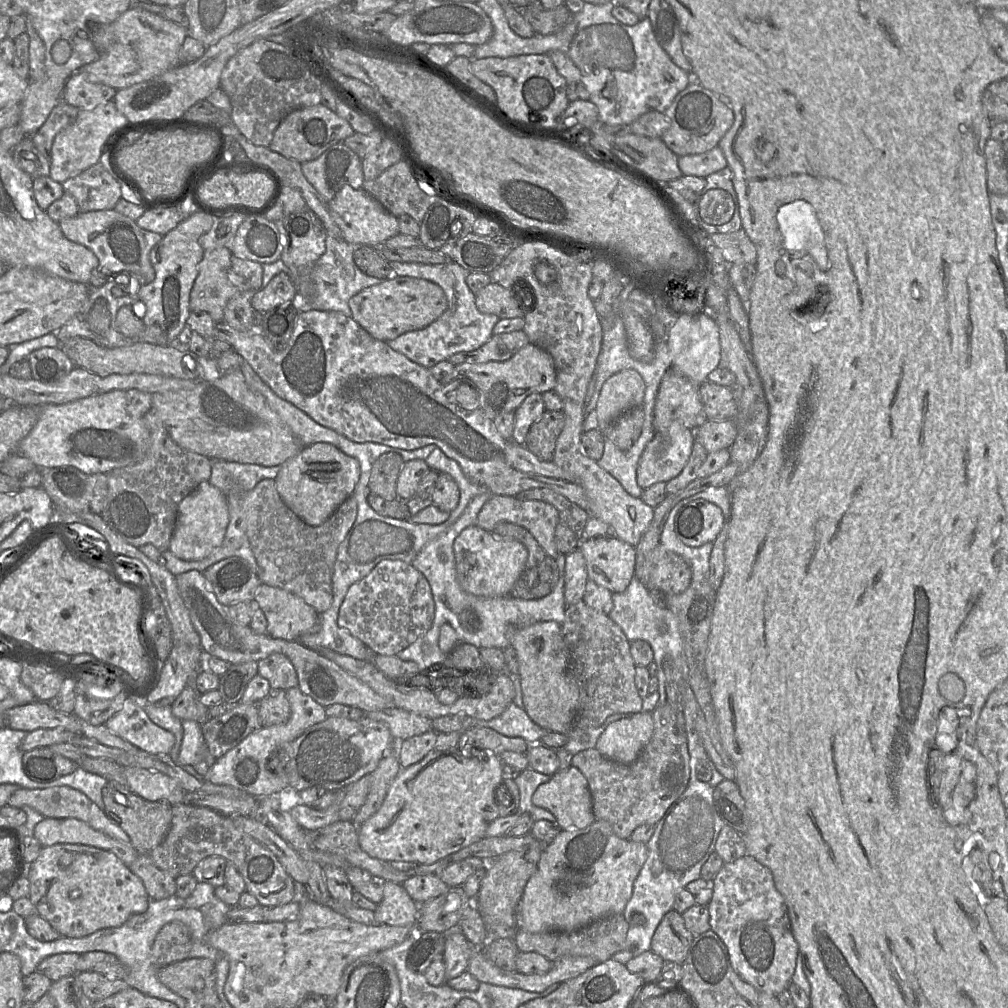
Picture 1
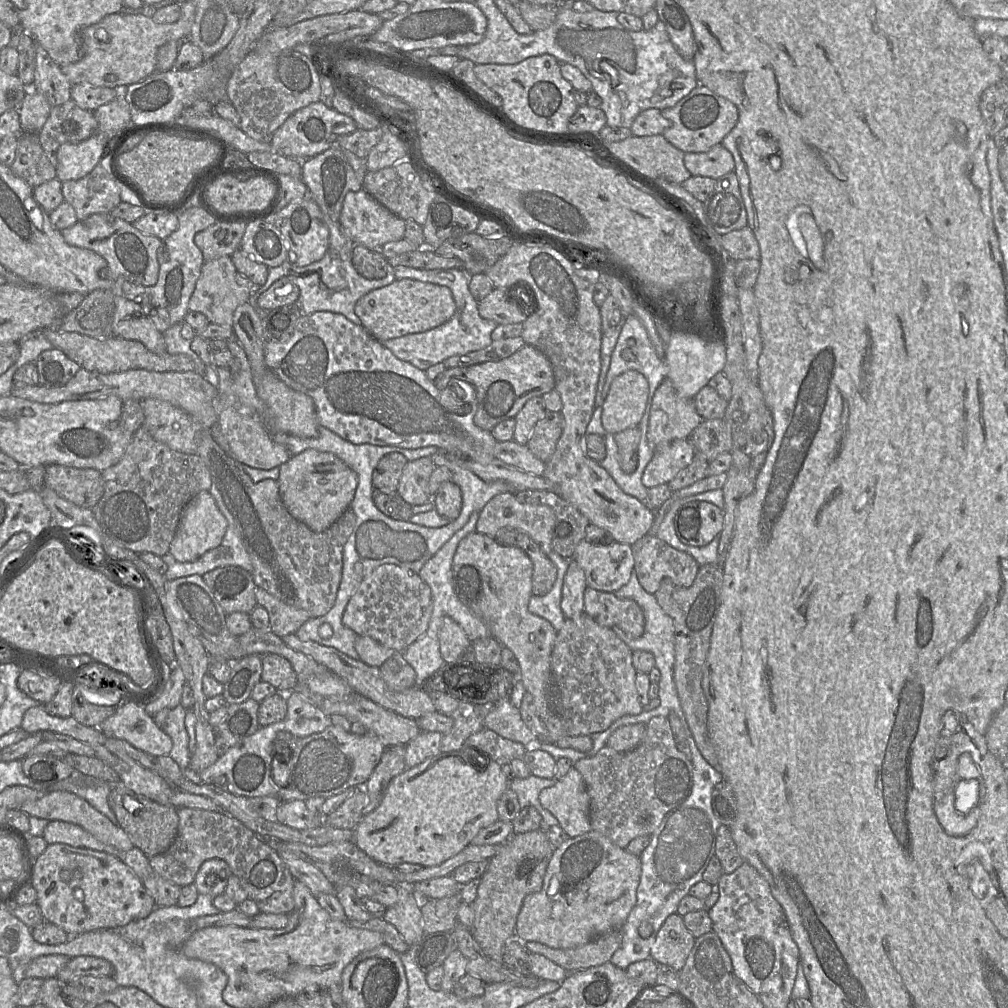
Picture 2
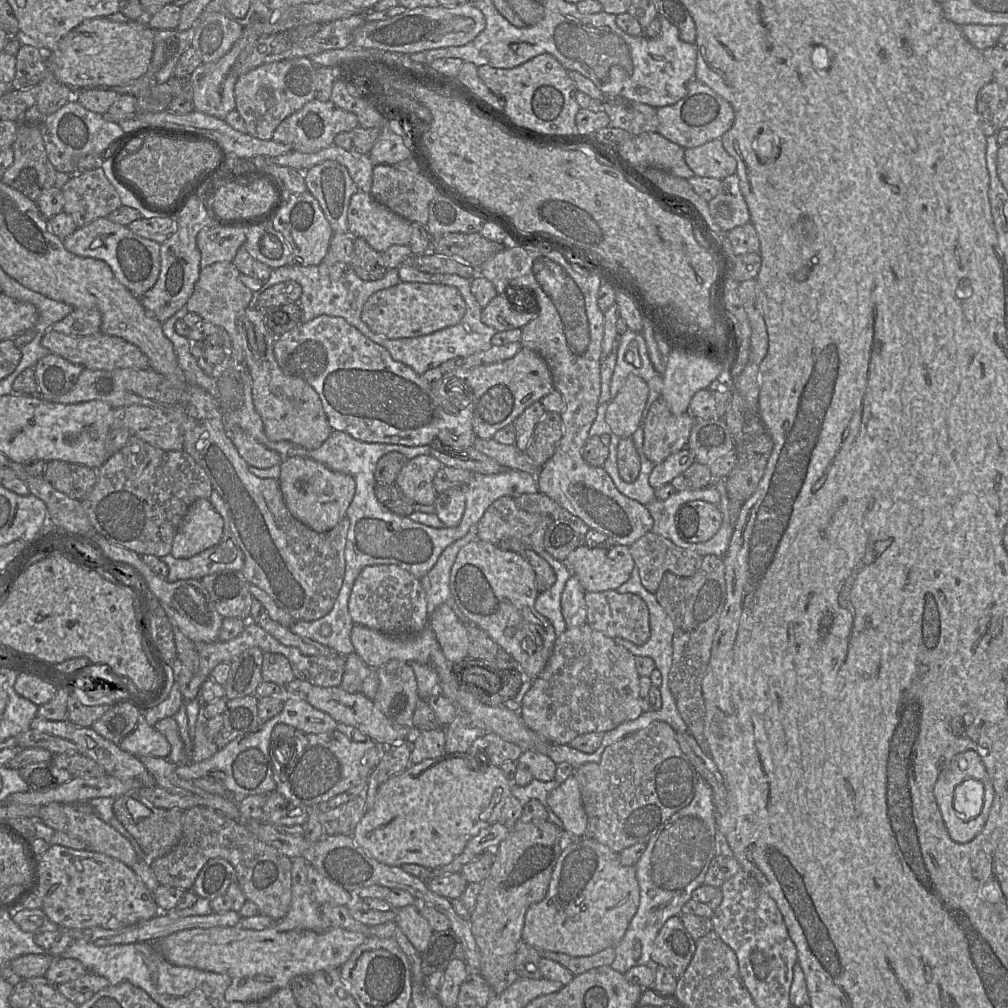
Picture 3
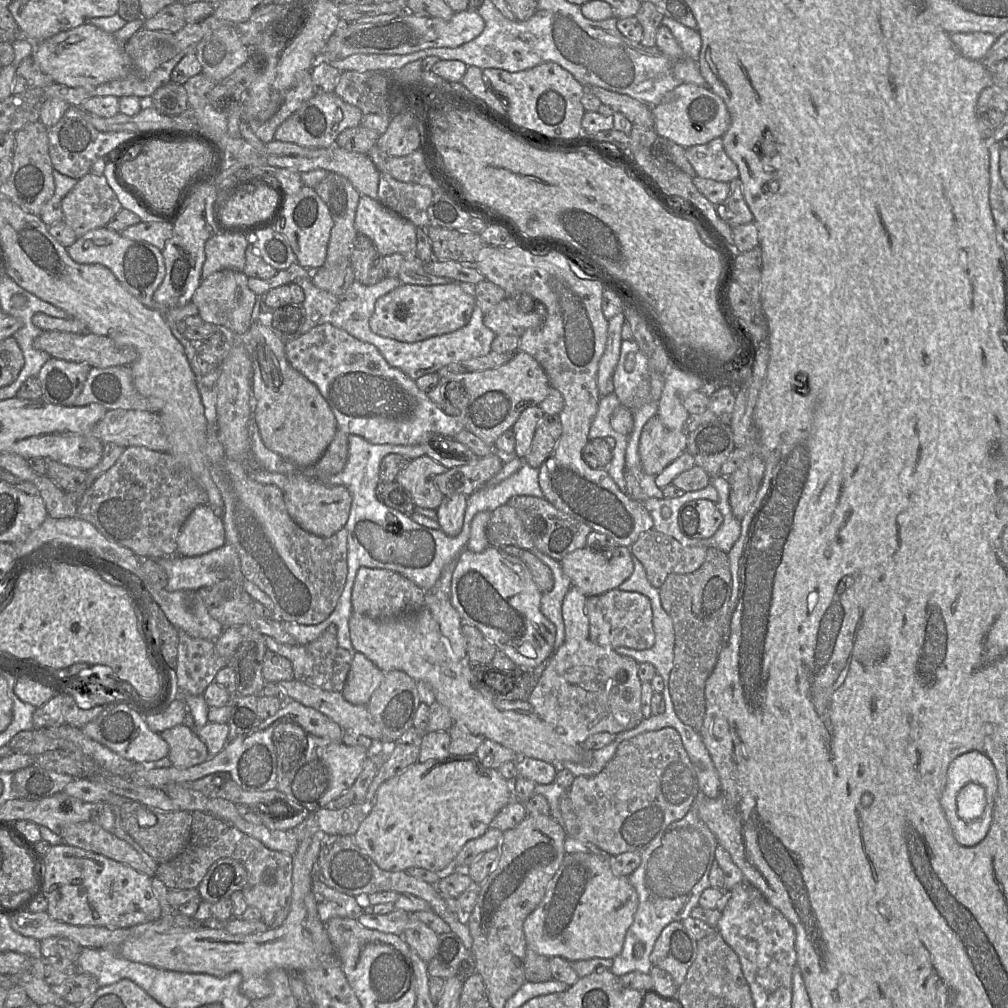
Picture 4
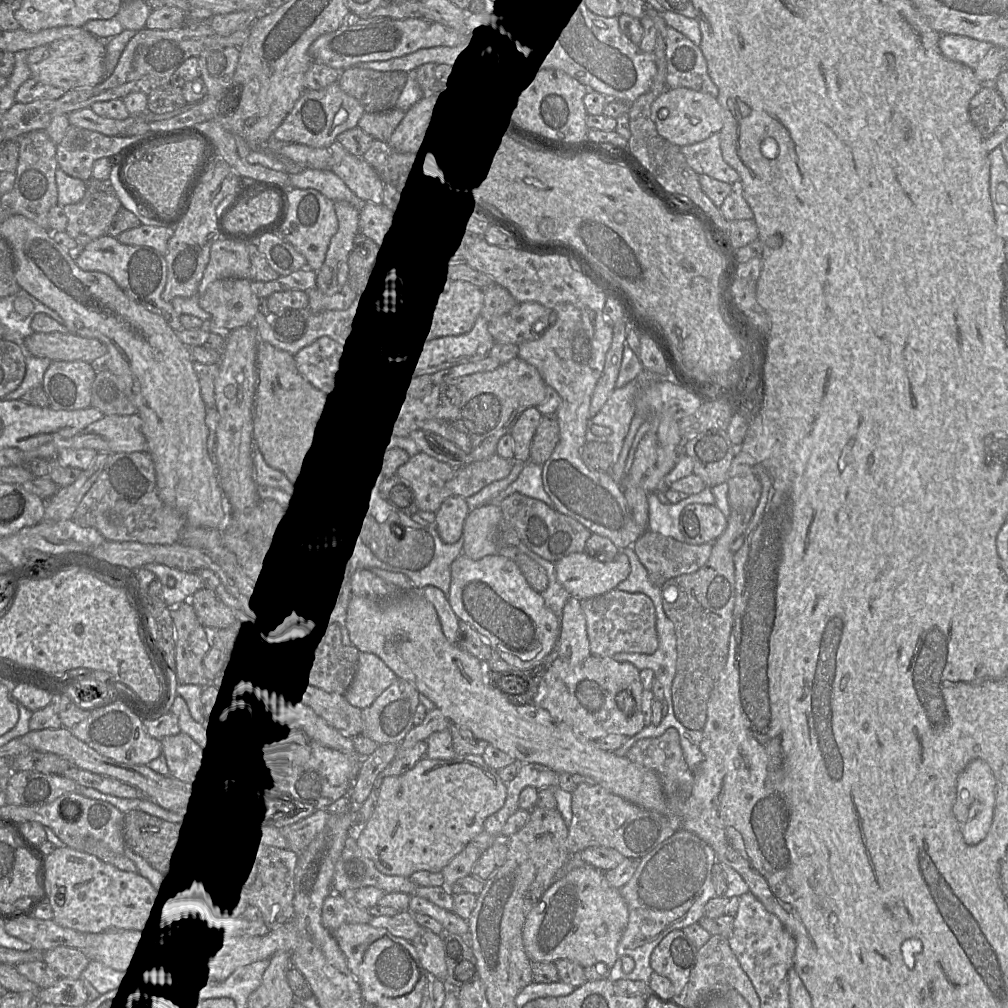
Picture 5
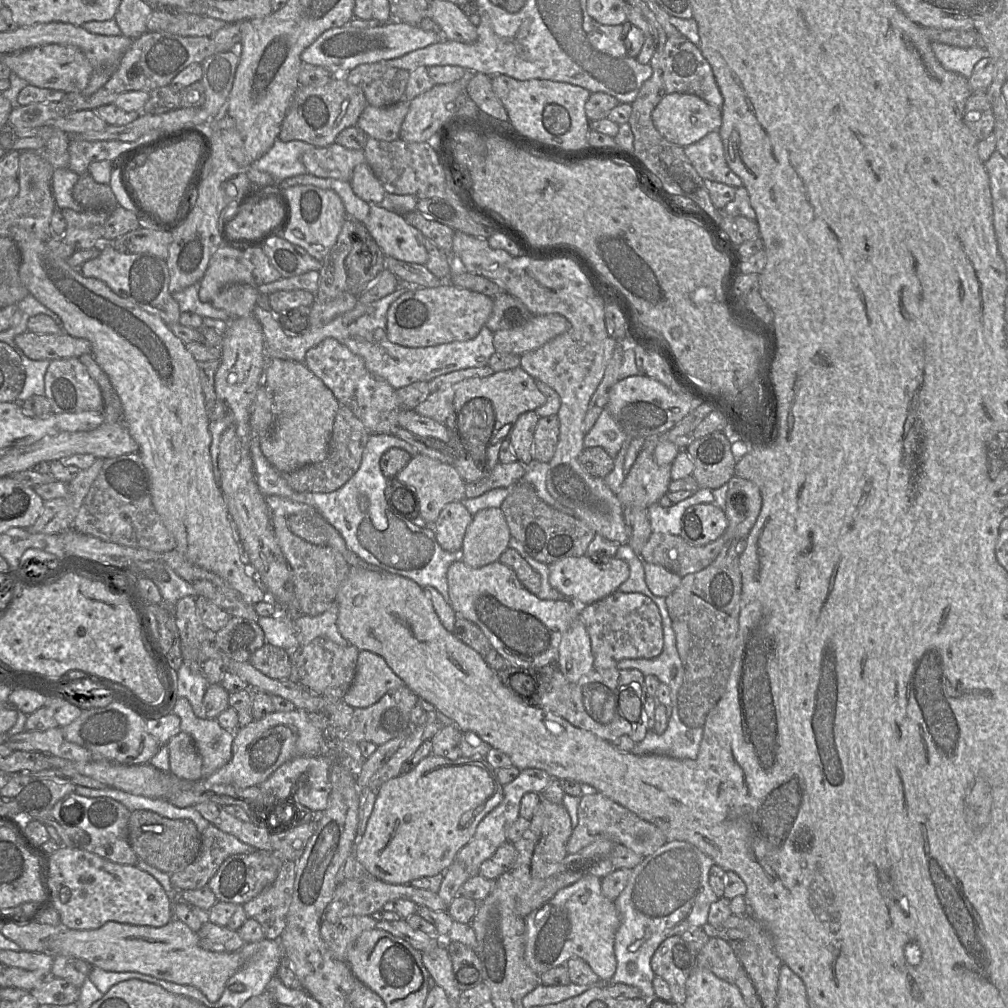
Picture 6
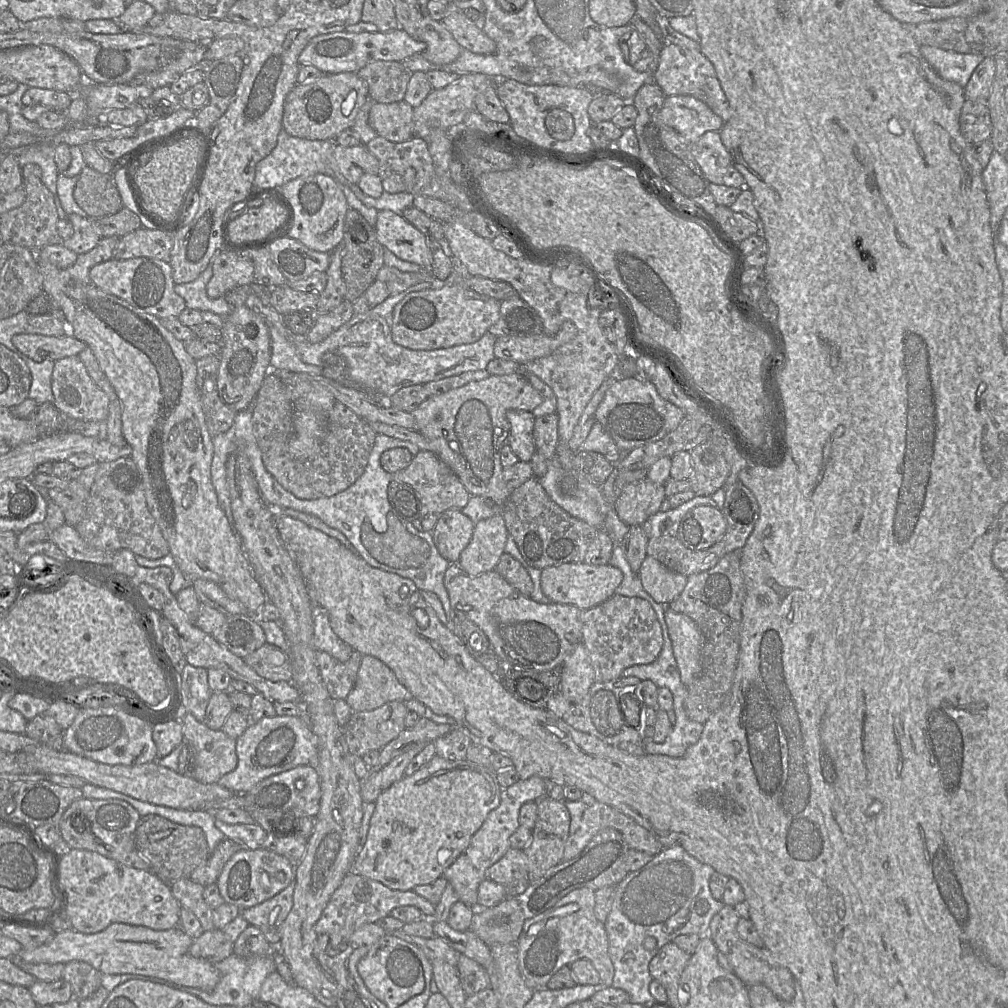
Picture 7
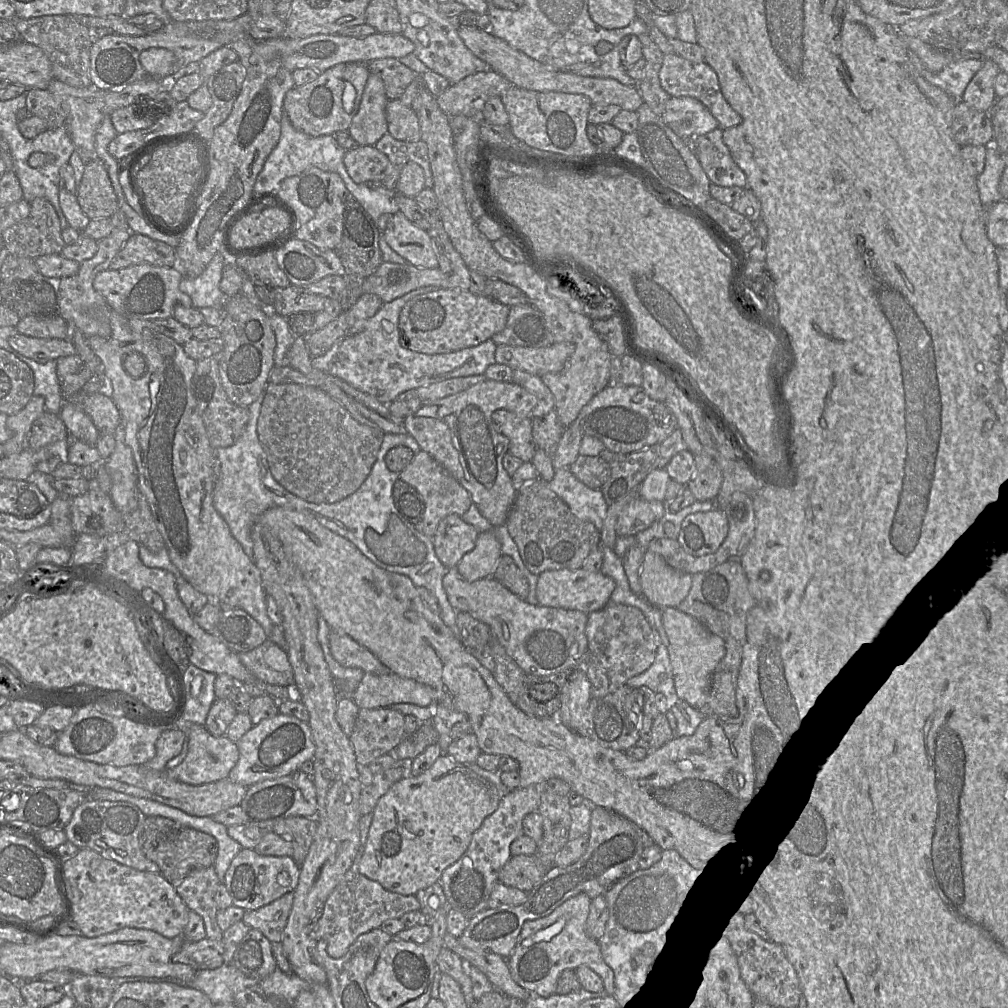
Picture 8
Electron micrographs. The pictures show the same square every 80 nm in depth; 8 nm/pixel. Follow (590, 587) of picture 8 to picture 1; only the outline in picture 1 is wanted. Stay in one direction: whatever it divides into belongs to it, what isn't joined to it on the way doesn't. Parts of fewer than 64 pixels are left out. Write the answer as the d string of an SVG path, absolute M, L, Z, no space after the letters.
M615 535L583 539L578 547L586 562L588 579L612 593L626 590L635 574L635 547Z

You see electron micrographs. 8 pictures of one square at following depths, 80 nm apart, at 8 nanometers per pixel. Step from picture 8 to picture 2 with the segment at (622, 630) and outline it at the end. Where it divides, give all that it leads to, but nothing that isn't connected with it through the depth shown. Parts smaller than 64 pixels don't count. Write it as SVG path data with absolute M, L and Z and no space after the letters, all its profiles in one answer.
M586 587L584 612L599 625L619 627L632 638L639 638L645 629L645 617L641 607L631 599L618 598L613 592Z

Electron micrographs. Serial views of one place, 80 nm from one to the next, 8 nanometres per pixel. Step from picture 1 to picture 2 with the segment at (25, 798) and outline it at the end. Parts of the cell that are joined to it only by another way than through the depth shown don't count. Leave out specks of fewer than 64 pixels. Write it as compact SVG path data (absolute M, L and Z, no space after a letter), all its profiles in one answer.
M68 791L48 792L37 800L23 803L18 810L28 816L34 816L47 821L64 821L76 824L92 834L100 842L122 851L128 851L134 847L130 836L122 828L114 825L105 815L95 809L86 800Z

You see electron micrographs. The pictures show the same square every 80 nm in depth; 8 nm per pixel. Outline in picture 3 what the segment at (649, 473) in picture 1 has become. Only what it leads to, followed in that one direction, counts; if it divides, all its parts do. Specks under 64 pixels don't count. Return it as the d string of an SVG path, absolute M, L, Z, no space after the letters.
M685 447L671 454L663 462L654 466L649 475L649 483L657 489L672 482L674 478L686 471L695 462L694 453Z

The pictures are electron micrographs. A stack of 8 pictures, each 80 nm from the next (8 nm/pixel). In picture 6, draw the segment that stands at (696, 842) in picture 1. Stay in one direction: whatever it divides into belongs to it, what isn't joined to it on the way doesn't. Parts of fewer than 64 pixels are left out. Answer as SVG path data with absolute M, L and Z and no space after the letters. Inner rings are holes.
M668 841L654 853L643 857L642 861L631 870L626 887L614 901L619 915L620 924L615 934L614 954L616 958L616 971L607 984L626 984L637 987L641 996L649 1003L653 1000L655 992L652 980L655 976L650 961L658 946L668 937L681 935L684 931L703 927L708 923L708 913L713 902L719 899L709 883L709 872L714 861L711 857L700 851L697 847L686 841ZM628 963L635 964L635 971L627 971Z

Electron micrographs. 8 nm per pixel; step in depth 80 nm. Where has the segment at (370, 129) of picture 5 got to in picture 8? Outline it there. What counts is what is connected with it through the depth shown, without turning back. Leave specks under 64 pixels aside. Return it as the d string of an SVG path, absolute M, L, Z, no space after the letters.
M389 100L385 107L388 133L403 142L421 140L417 114L398 100Z

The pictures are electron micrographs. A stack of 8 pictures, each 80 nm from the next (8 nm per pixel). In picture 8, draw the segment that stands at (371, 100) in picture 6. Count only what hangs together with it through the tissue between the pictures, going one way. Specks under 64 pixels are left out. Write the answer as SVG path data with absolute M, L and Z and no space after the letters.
M381 58L367 64L371 74L378 75L384 84L388 100L398 100L416 78L415 72L395 58Z

